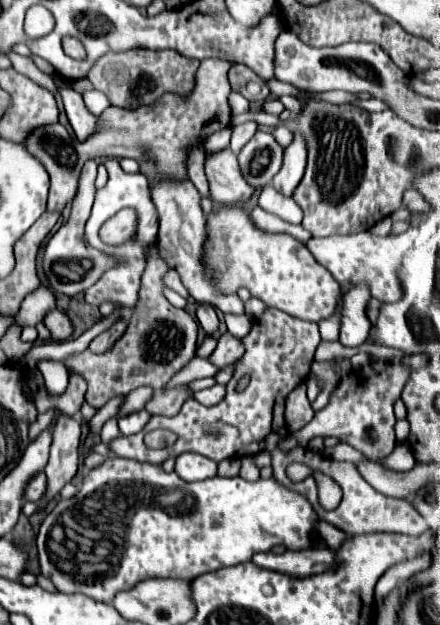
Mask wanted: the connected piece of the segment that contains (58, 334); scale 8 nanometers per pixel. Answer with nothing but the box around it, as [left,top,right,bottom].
[45,311,73,341]

